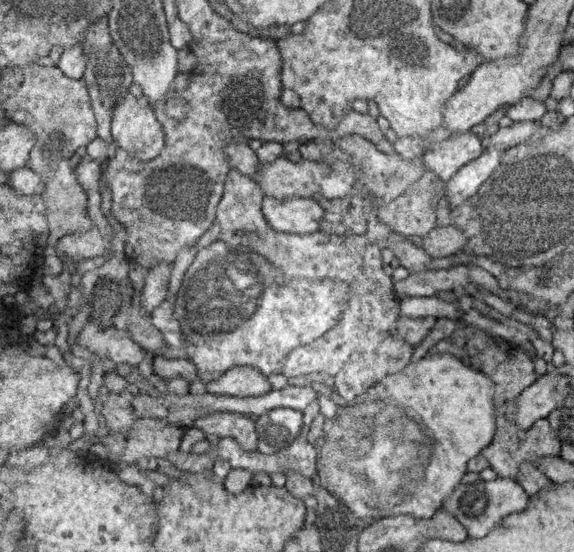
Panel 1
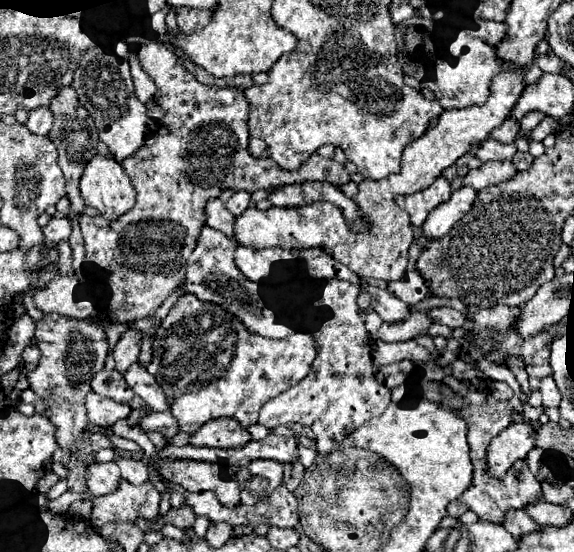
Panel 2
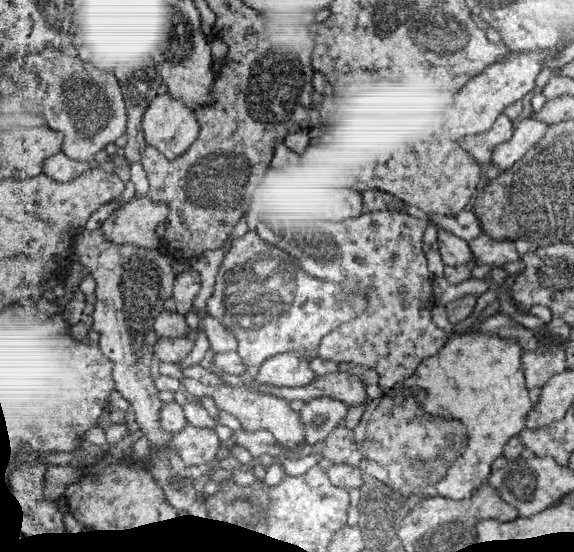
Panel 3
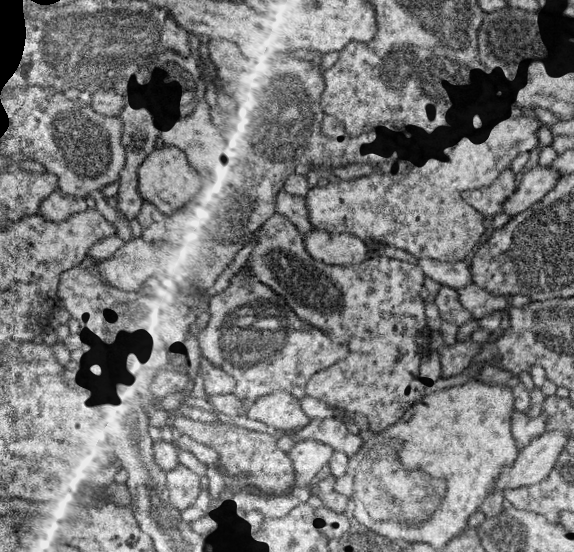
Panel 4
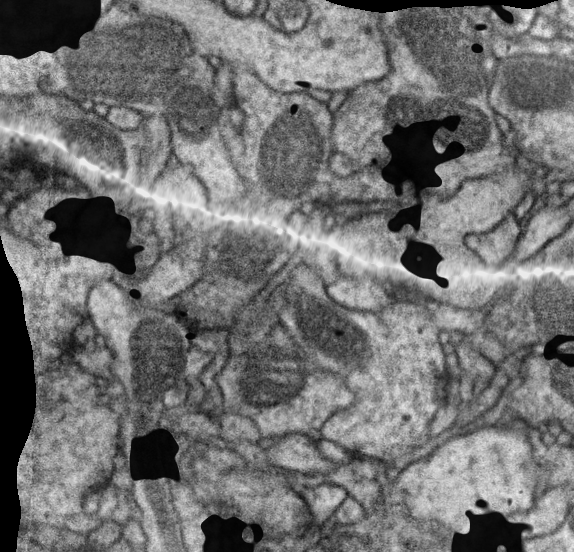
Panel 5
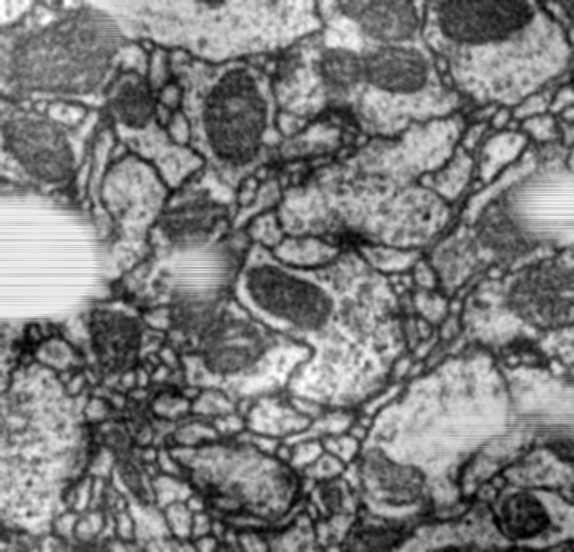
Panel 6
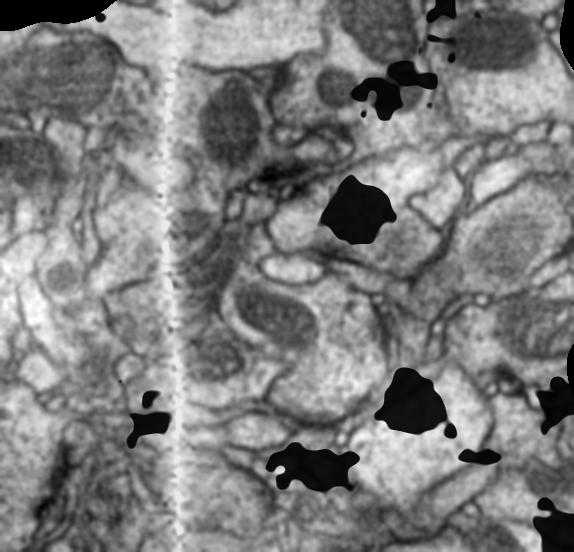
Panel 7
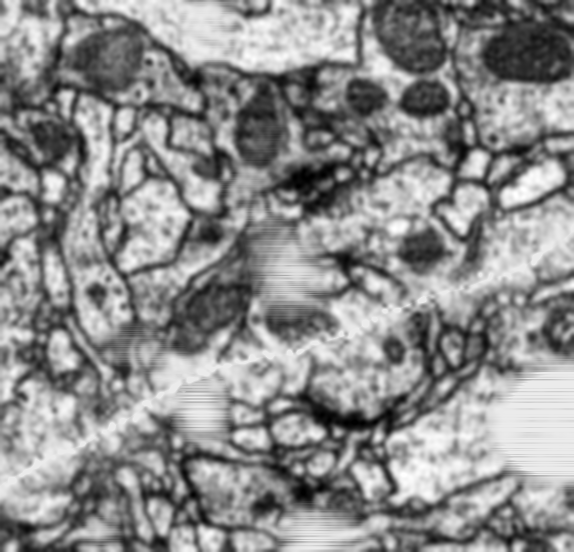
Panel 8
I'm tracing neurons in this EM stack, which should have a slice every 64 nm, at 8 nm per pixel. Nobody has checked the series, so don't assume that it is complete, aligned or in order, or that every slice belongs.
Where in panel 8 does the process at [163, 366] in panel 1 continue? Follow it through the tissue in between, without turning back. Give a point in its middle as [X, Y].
[251, 439]

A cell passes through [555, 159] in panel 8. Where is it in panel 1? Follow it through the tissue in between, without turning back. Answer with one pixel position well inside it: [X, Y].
[474, 175]

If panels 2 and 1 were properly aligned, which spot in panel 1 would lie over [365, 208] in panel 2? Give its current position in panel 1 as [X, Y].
[394, 162]

